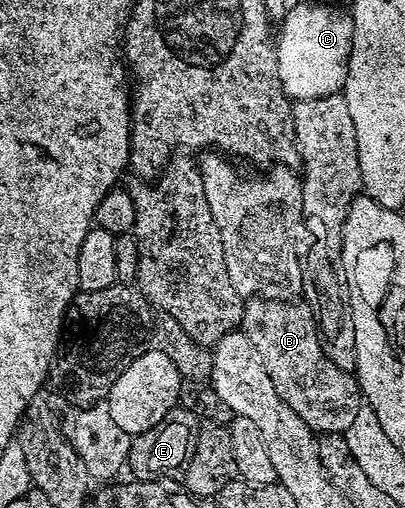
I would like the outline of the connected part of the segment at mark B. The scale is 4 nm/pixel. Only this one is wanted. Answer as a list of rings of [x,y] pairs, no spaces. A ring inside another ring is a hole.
[[[248,298],[243,308],[243,324],[241,327],[244,334],[253,340],[253,348],[265,364],[265,372],[269,372],[269,380],[273,380],[273,388],[277,388],[277,396],[305,420],[305,424],[316,435],[342,434],[344,435],[357,420],[357,412],[365,405],[365,399],[359,389],[359,383],[354,373],[337,368],[329,356],[325,356],[324,344],[319,337],[319,324],[315,320],[315,312],[306,301],[292,300],[280,302],[273,298]]]

